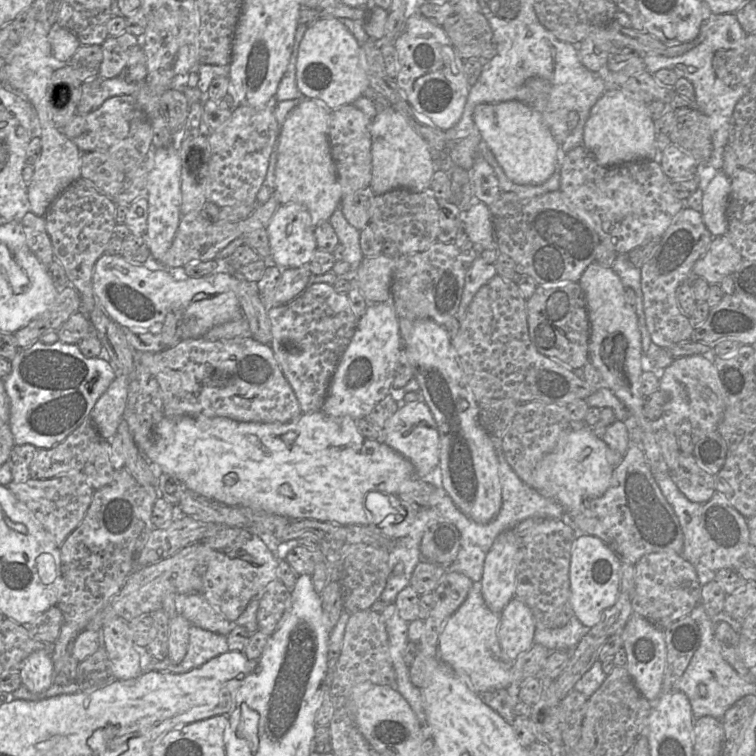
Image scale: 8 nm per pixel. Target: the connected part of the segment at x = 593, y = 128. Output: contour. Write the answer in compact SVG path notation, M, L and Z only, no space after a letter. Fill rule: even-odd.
M621 89L606 90L593 105L584 126L583 144L600 165L613 167L635 161L658 160L654 120L646 105Z

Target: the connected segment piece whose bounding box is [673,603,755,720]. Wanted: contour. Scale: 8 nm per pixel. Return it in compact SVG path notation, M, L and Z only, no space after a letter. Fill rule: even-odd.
M700 603L690 613L690 617L699 626L700 645L684 674L673 685L673 690L683 692L688 697L695 719L711 716L721 720L726 711L739 699L746 695L755 694L755 685L740 677L724 660L715 637L714 620L708 617ZM699 685L705 686L706 694L704 696L701 696L698 692Z

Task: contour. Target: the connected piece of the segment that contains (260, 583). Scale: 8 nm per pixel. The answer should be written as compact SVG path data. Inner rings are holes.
M224 527L217 534L202 541L211 551L204 584L200 594L230 623L234 624L249 602L254 599L273 580L276 580L277 557L255 534L236 527Z

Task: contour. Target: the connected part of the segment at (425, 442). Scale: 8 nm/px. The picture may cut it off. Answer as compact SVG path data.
M421 399L400 404L382 429L382 441L412 463L416 477L429 477L439 463L439 432L429 407Z

